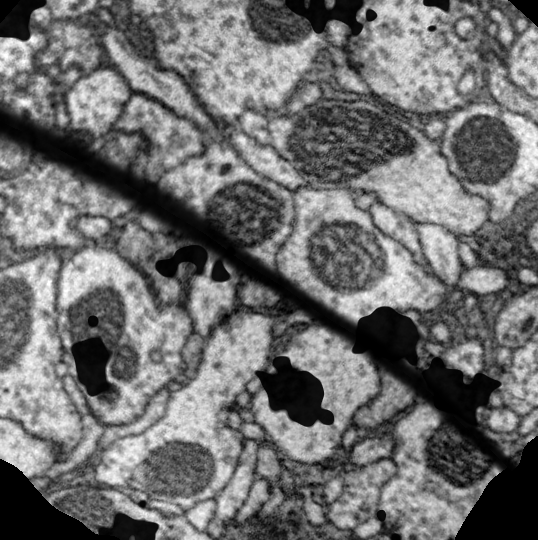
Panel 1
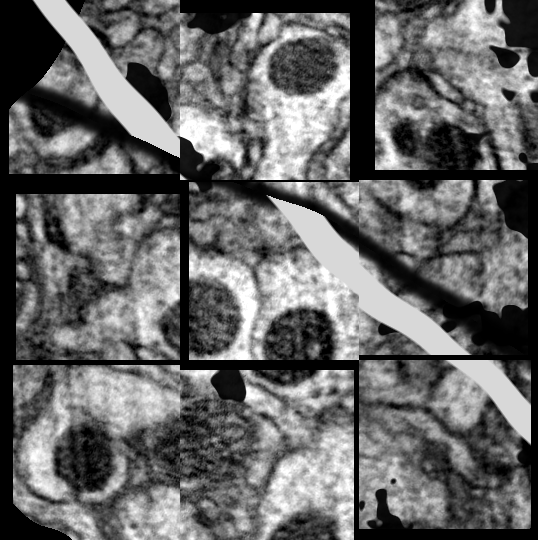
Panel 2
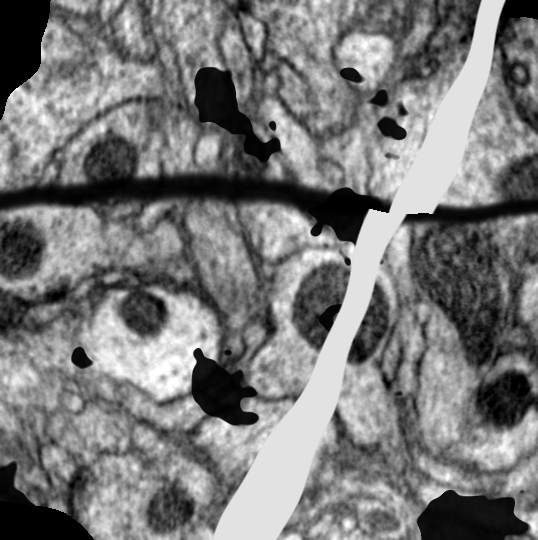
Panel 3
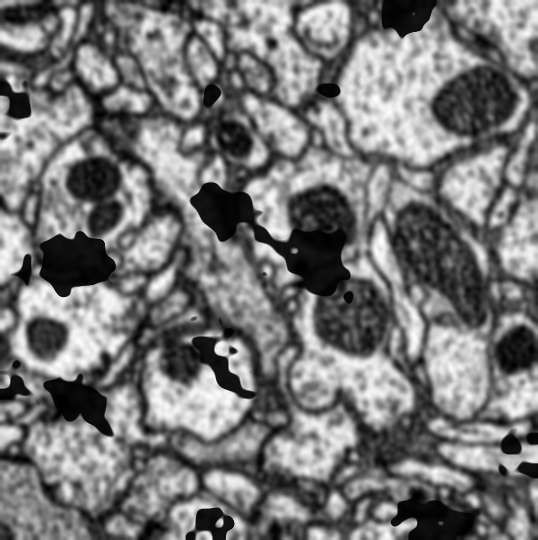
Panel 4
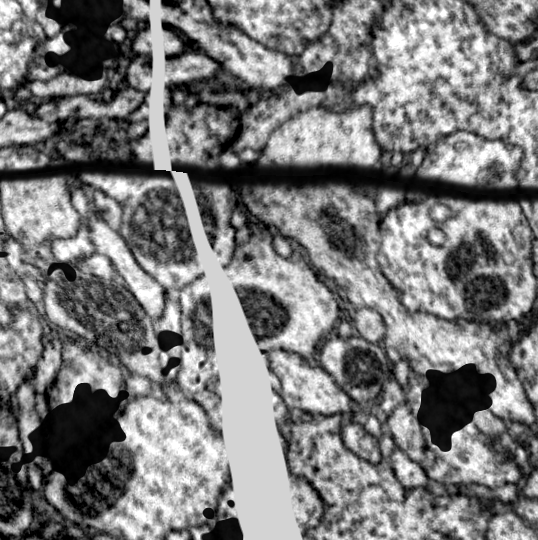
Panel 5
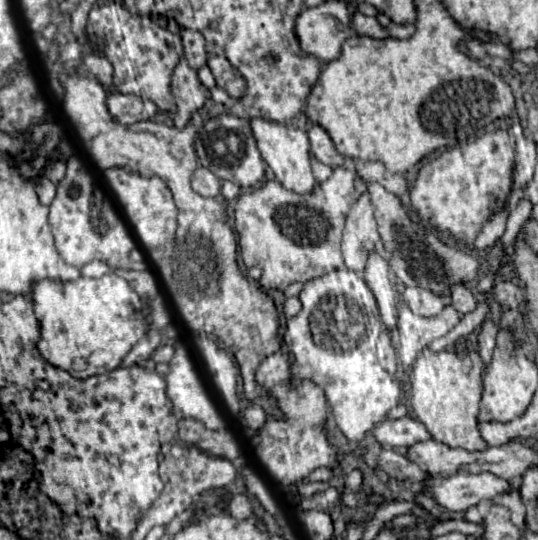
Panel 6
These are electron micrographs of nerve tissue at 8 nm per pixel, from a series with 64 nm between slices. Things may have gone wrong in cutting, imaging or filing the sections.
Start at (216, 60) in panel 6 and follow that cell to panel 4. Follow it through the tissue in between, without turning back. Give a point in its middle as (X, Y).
(259, 78)

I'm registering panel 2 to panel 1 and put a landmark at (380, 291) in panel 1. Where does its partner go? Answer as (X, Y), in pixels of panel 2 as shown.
(163, 304)

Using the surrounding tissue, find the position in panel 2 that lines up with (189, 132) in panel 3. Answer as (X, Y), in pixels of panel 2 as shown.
(424, 251)

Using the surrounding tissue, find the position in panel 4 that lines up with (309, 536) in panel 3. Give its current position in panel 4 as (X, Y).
(346, 527)

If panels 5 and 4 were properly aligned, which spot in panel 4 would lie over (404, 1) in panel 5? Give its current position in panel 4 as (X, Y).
(101, 514)

